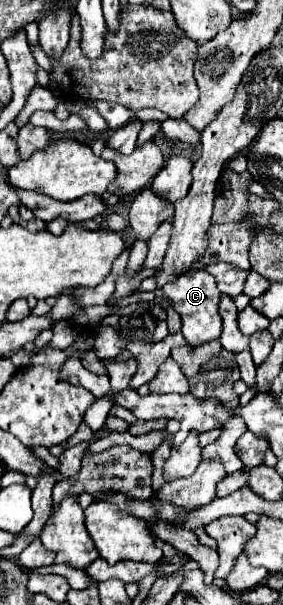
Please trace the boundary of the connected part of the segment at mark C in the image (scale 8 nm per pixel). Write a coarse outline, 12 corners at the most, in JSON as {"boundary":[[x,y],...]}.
{"boundary":[[206,270],[162,286],[190,346],[218,340],[222,292]]}

